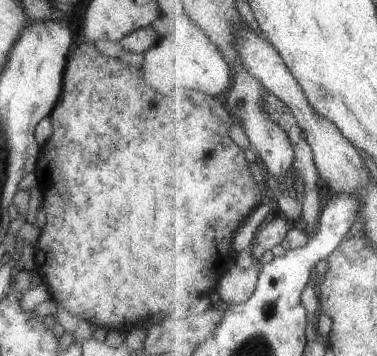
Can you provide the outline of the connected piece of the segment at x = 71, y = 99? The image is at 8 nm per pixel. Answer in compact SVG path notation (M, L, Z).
M89 39L70 49L63 82L64 88L60 100L56 102L50 114L50 120L54 124L54 134L41 146L35 170L47 219L34 246L36 252L34 263L35 269L42 275L43 283L48 286L51 298L60 302L60 306L64 306L70 314L90 322L95 328L106 328L110 332L119 330L126 334L134 328L146 329L155 323L156 320L148 322L152 314L156 318L158 312L190 310L190 304L200 294L202 294L200 306L205 306L206 296L216 290L226 271L230 270L230 266L234 268L236 264L238 253L232 247L233 234L257 206L264 204L260 184L252 174L246 151L232 138L232 126L237 119L227 106L224 97L191 90L162 94L159 90L148 86L141 67L100 54L96 42Z

